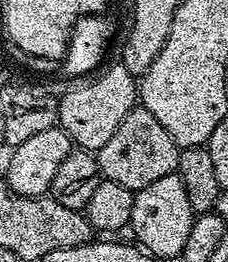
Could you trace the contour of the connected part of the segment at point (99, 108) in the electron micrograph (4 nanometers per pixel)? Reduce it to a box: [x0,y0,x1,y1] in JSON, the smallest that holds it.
[58,62,137,154]

